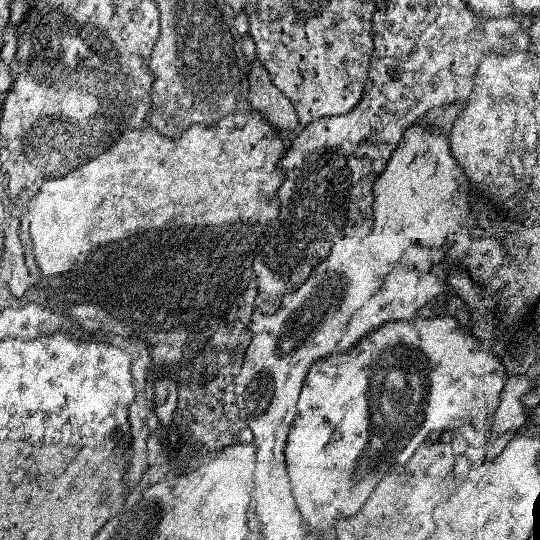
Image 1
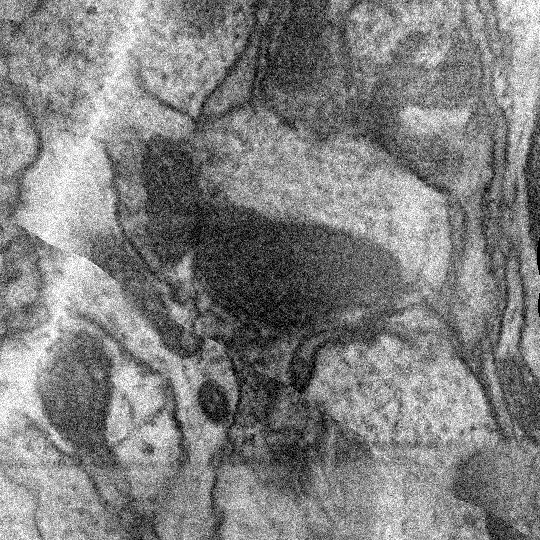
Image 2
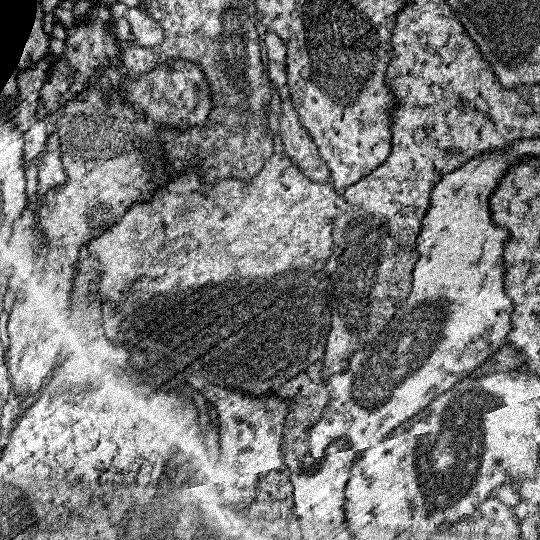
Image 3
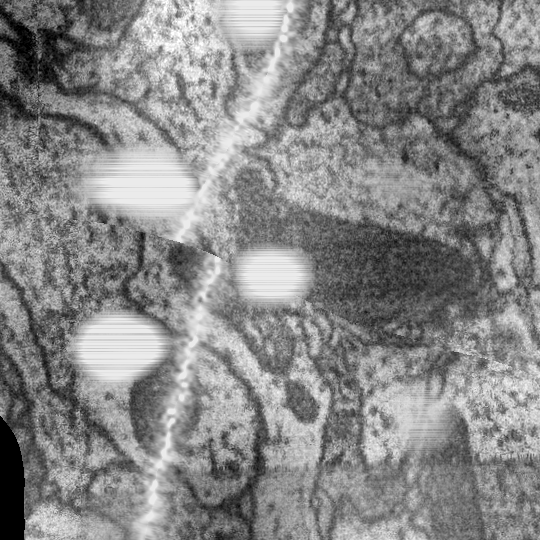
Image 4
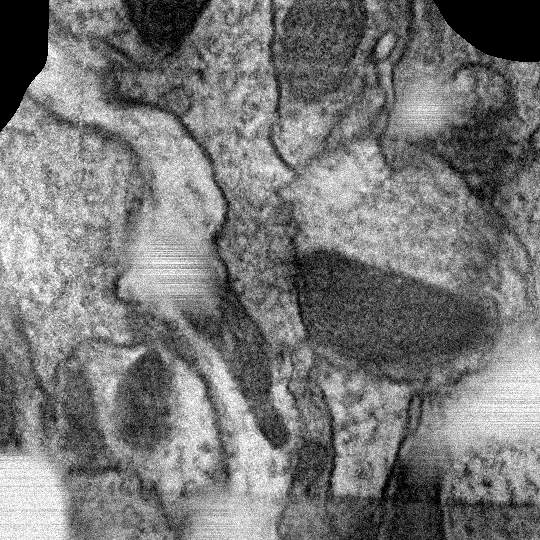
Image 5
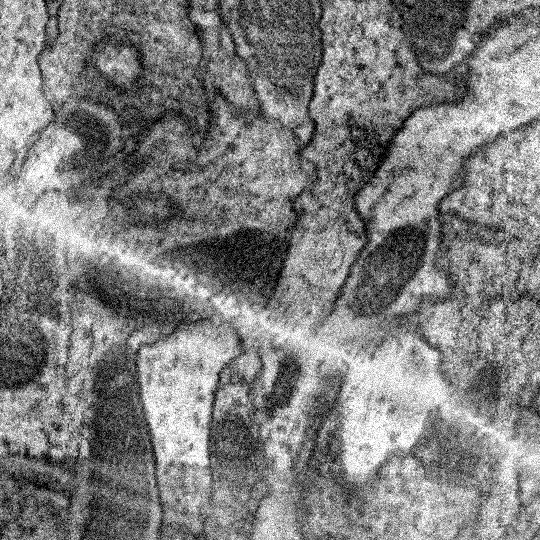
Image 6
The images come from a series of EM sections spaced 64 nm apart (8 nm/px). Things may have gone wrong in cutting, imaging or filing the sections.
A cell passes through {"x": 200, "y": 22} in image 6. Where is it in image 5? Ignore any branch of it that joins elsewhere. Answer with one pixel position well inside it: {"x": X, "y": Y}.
{"x": 387, "y": 43}

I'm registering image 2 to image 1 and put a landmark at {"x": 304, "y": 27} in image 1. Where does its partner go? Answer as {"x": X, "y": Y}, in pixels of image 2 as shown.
{"x": 201, "y": 19}

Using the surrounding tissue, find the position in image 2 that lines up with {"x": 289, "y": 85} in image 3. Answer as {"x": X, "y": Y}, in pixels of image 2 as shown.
{"x": 251, "y": 20}

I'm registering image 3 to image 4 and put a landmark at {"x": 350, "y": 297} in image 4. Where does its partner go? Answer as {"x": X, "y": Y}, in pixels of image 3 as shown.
{"x": 258, "y": 348}

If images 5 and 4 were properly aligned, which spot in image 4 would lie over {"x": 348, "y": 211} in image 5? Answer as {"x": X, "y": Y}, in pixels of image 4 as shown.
{"x": 318, "y": 166}

